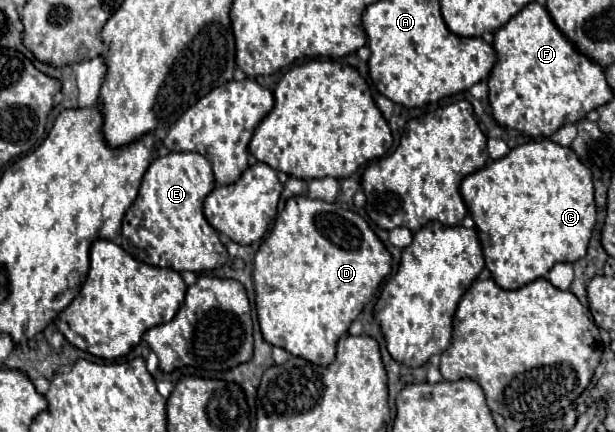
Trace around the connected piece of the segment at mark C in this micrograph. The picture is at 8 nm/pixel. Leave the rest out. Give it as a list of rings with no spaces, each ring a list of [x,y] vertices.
[[[540,139],[540,141],[530,141],[530,143],[524,143],[524,145],[518,145],[514,147],[506,157],[498,159],[498,161],[492,161],[488,163],[486,167],[474,171],[472,175],[468,175],[464,181],[462,181],[462,197],[470,209],[470,215],[476,223],[476,229],[478,229],[478,235],[480,235],[480,243],[482,243],[482,249],[484,249],[484,259],[486,259],[486,267],[492,271],[492,279],[504,287],[504,289],[518,289],[534,279],[540,279],[544,277],[552,265],[556,263],[574,263],[578,259],[582,259],[586,255],[586,249],[588,249],[588,241],[590,241],[590,235],[592,235],[592,229],[594,229],[594,223],[596,223],[596,203],[594,203],[594,185],[592,185],[592,175],[590,175],[590,169],[578,159],[578,155],[574,155],[574,149],[572,147],[562,147],[558,143],[554,143],[552,139]]]

